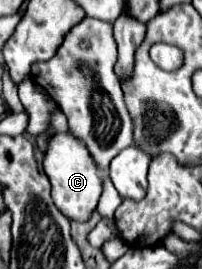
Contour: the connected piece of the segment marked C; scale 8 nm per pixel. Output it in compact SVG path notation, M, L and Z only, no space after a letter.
M70 131L54 133L48 139L48 149L42 165L44 165L44 173L52 183L52 199L58 205L58 209L68 219L88 221L102 195L102 177L90 151L84 147L84 141L76 139L76 135L70 135Z

